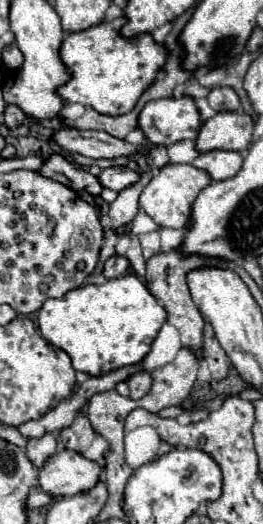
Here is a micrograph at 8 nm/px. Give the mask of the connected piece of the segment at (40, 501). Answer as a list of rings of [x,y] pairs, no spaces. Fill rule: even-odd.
[[[34,488],[32,492],[30,492],[30,496],[28,496],[28,508],[44,508],[44,506],[48,506],[52,502],[52,496],[48,494],[48,492],[42,492],[42,490],[38,490],[38,488]]]

